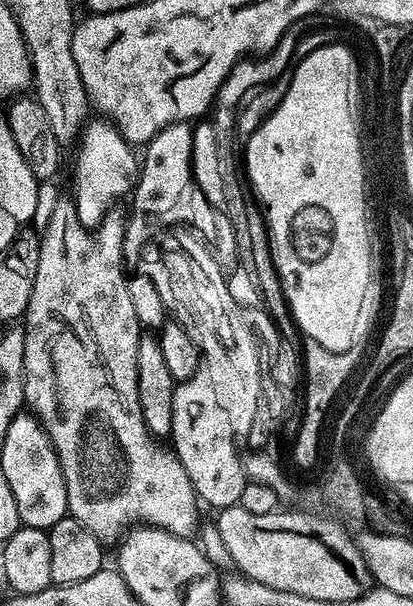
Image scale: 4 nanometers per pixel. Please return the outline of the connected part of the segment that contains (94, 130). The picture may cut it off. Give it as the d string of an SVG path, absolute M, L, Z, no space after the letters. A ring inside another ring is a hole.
M108 120L90 121L82 131L79 158L73 172L71 196L76 204L79 222L95 231L110 217L109 209L134 189L139 177L139 154Z

